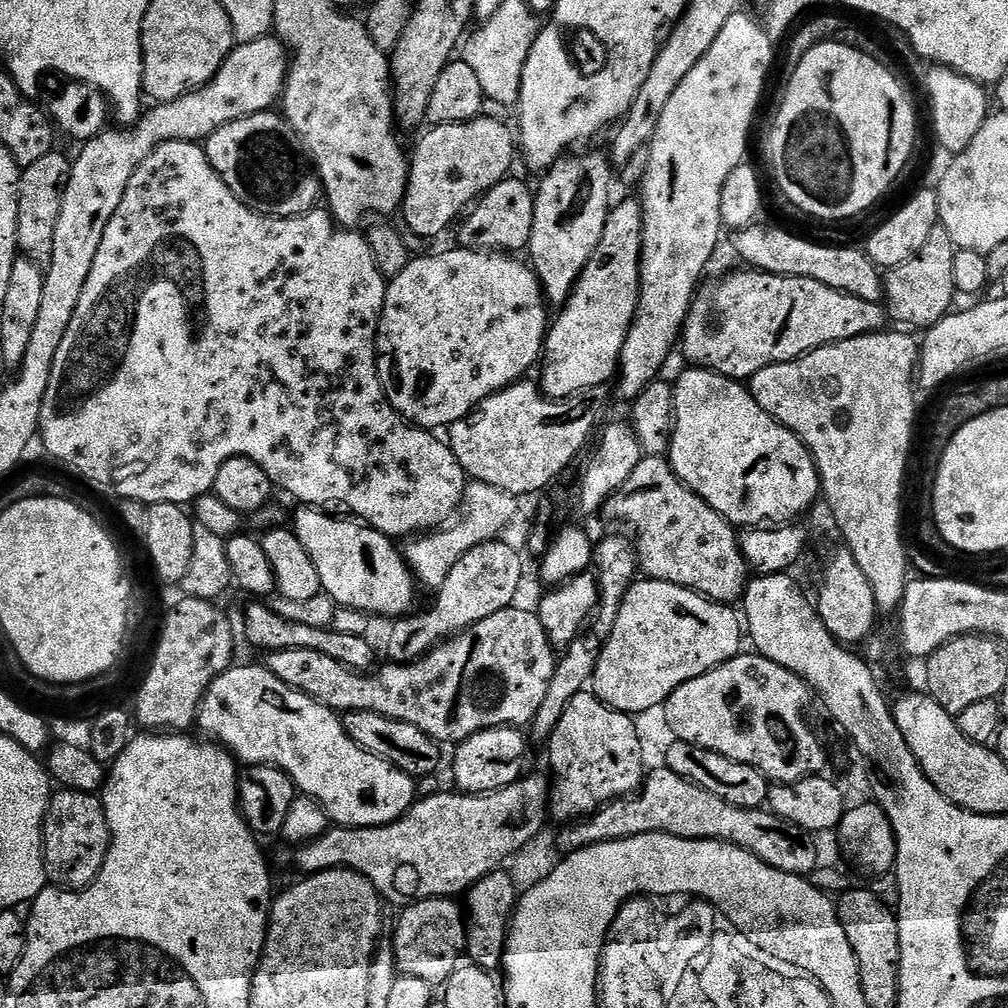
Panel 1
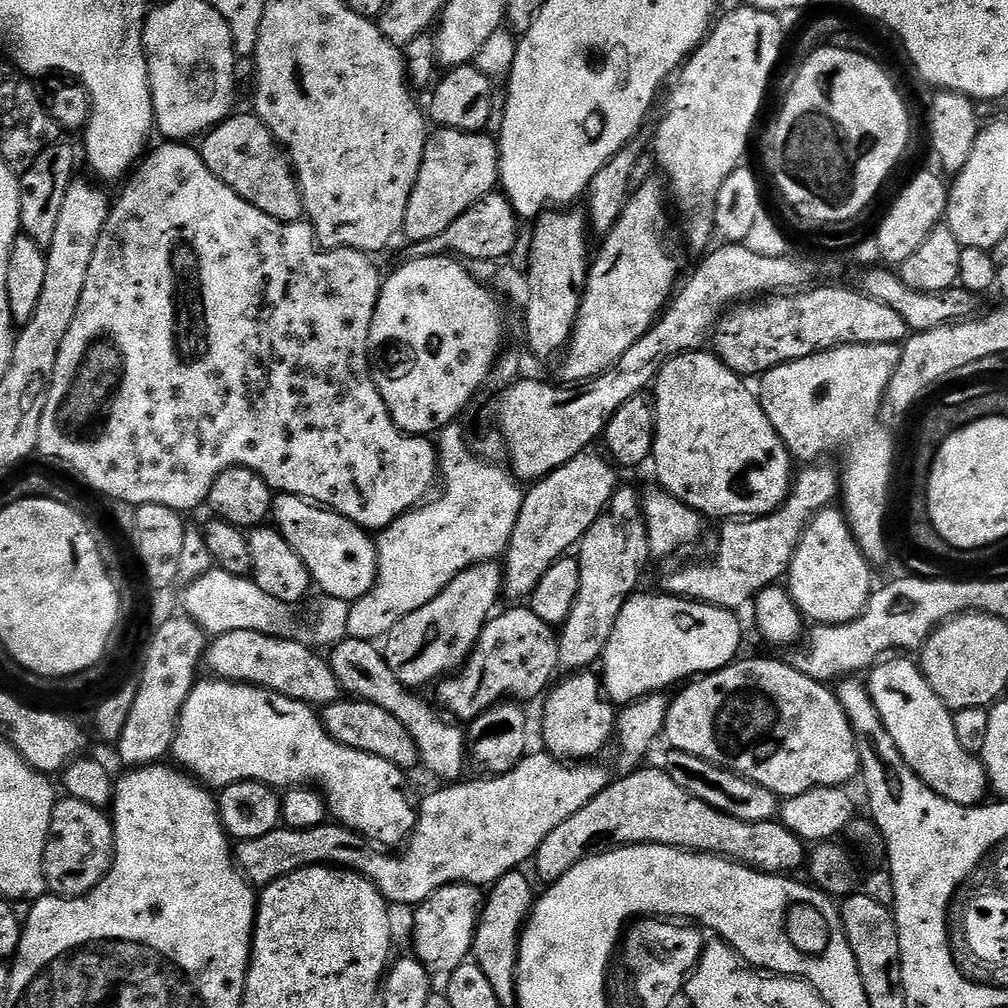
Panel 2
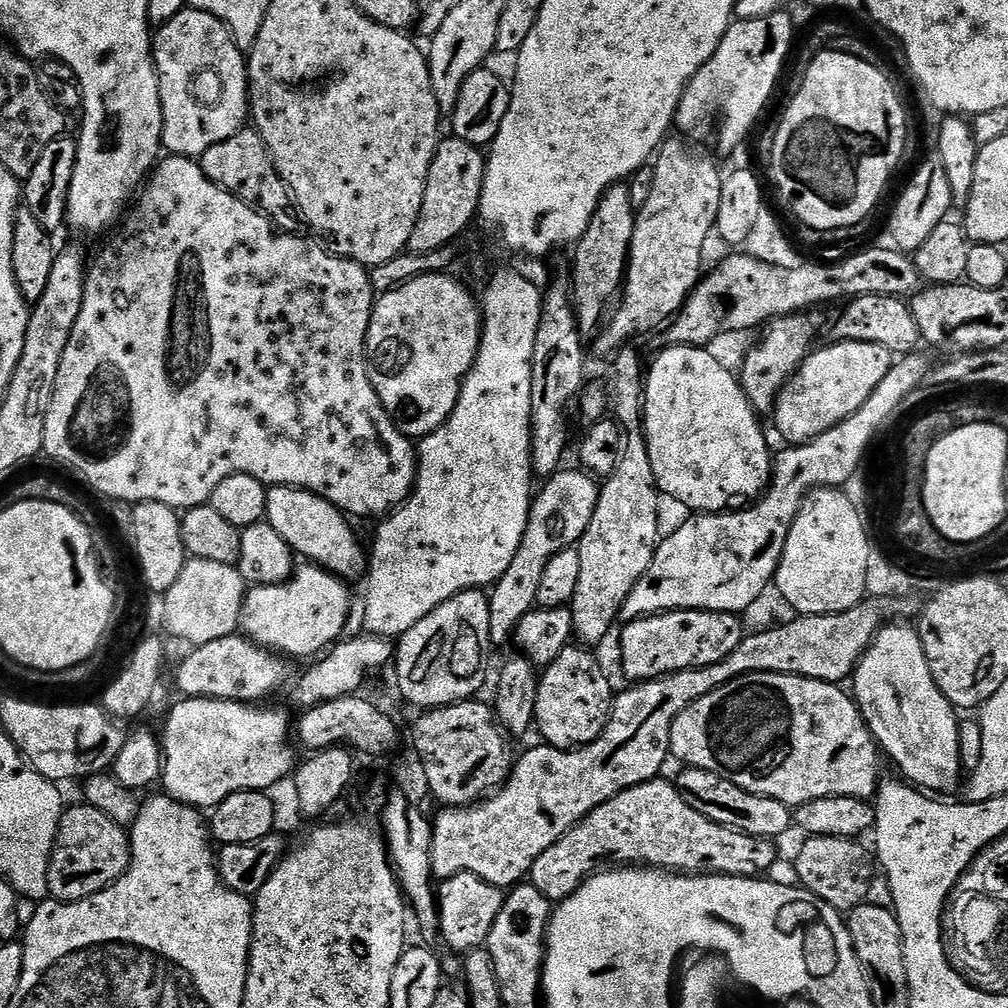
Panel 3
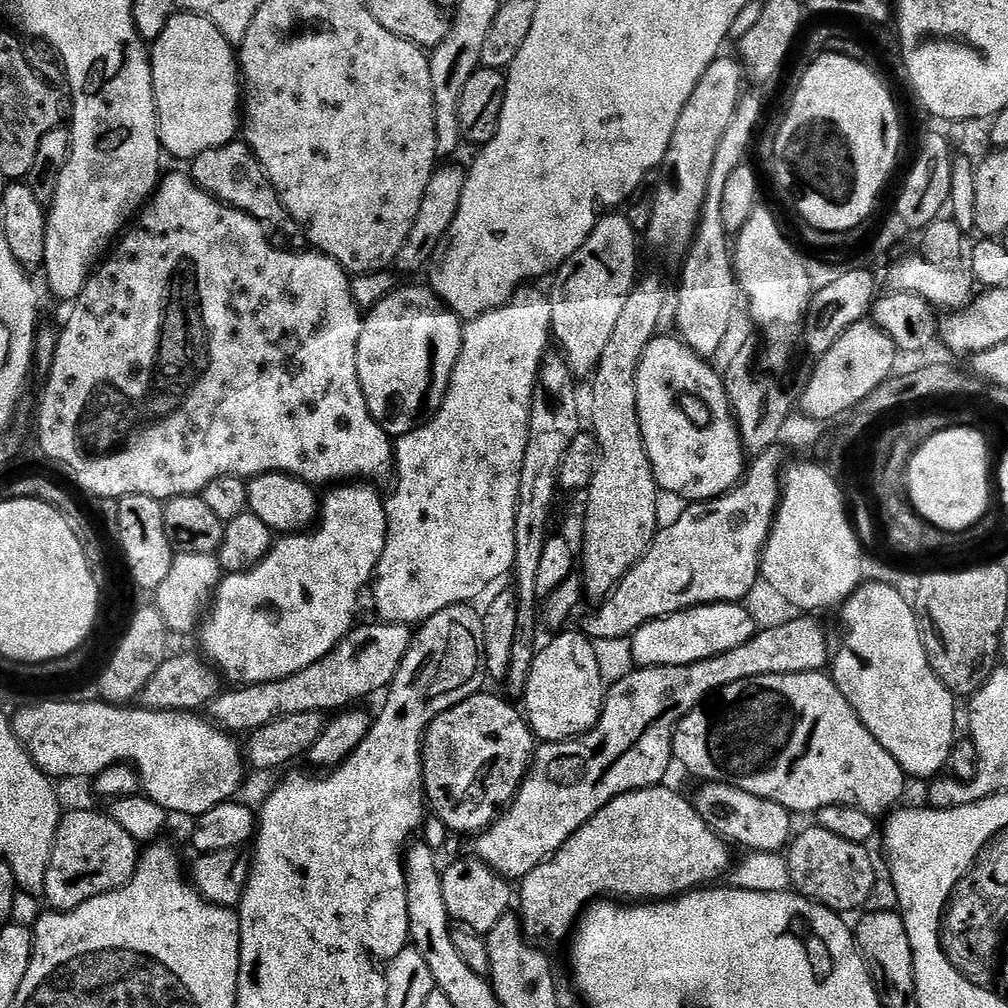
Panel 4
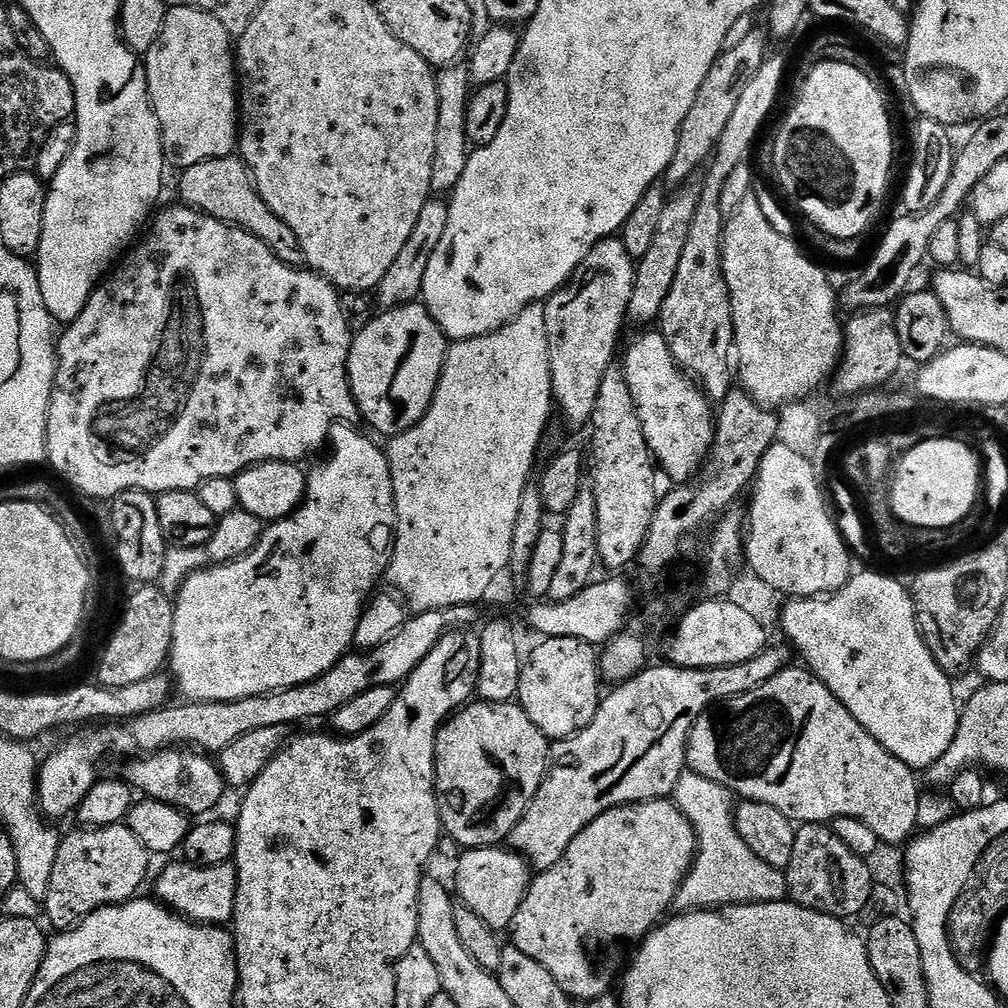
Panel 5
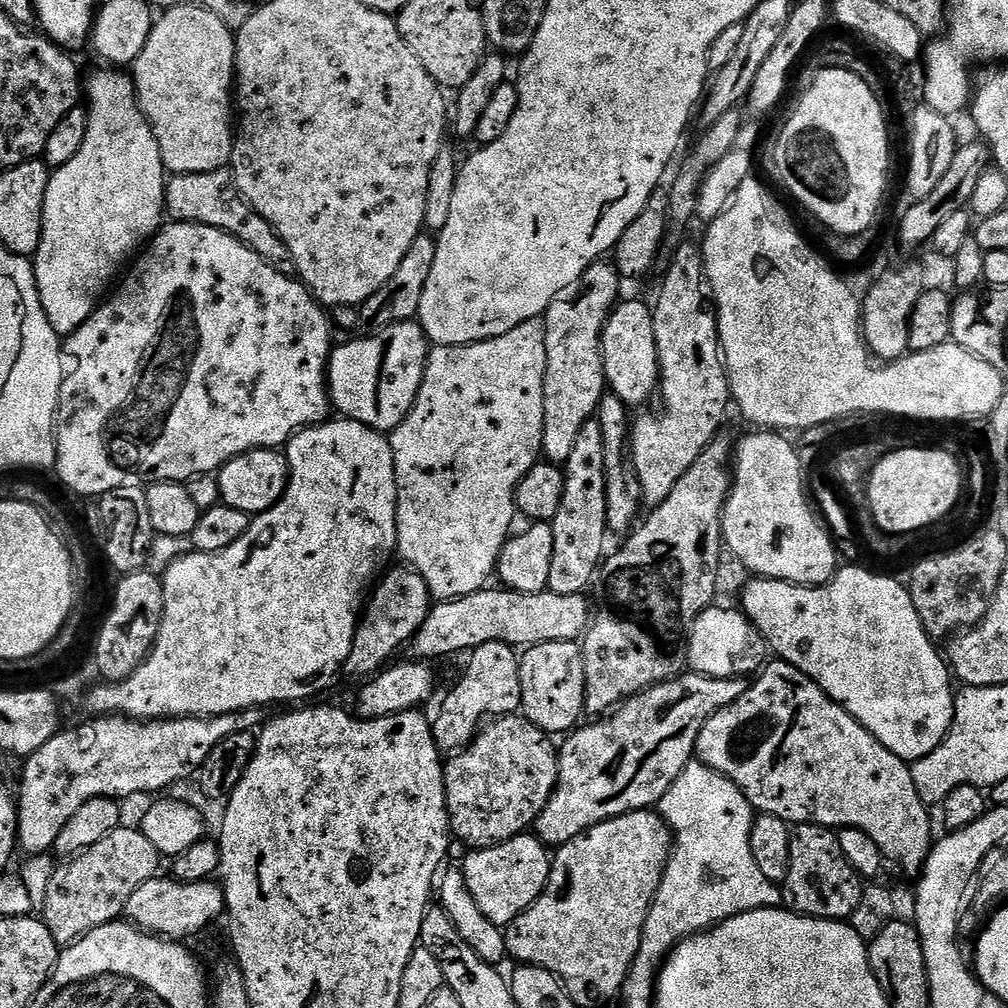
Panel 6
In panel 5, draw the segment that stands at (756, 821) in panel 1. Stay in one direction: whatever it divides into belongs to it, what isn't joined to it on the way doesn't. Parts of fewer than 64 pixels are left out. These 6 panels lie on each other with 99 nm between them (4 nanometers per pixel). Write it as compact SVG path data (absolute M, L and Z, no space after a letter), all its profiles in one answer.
M671 799L643 800L637 804L623 804L617 808L606 810L601 816L594 818L594 822L590 822L590 826L586 826L586 830L582 830L582 834L578 834L578 838L574 838L574 842L570 842L570 846L566 846L566 854L562 854L562 858L558 858L558 862L554 862L554 866L550 866L550 870L536 872L533 875L526 898L522 898L522 906L518 906L518 914L514 914L514 922L510 929L510 935L512 935L510 944L517 947L527 957L534 958L539 965L544 966L555 982L558 982L558 986L572 1000L587 1002L609 995L613 991L612 968L606 961L600 960L600 944L616 944L619 940L636 942L657 927L669 915L668 907L671 909L675 905L680 883L688 877L688 871L696 861L697 851L696 832L692 829L692 823L685 818L682 810L677 808Z

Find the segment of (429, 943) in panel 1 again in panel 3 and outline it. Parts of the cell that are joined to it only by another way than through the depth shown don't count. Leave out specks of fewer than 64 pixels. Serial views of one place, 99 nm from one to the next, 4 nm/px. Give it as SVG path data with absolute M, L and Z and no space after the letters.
M463 872L443 881L438 888L439 939L444 939L454 951L460 952L459 954L467 954L475 948L484 948L494 926L495 916L503 908L505 895L505 889L487 884L482 878L478 878L478 874Z

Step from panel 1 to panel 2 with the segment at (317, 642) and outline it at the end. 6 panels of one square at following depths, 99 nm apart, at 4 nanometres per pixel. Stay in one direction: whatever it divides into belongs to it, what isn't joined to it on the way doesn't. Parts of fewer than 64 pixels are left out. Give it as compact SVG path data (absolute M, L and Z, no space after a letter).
M348 636L333 647L330 654L334 678L338 678L341 693L365 700L374 706L382 706L382 710L394 714L394 718L398 718L398 722L402 722L402 726L410 730L410 738L414 738L418 746L420 764L423 767L428 767L440 782L456 782L465 775L464 763L467 765L470 760L465 729L447 715L441 714L435 707L432 709L420 697L423 695L405 686L394 674L394 670L390 670L388 659L373 641Z

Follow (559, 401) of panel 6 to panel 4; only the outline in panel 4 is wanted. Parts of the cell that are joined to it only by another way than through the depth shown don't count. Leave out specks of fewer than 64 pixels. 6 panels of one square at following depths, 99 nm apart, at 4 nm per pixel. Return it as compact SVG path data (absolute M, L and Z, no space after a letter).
M613 210L601 216L594 230L590 230L590 238L586 238L586 242L582 242L582 246L574 250L574 254L559 268L551 281L552 336L555 343L556 340L560 343L559 355L564 357L576 378L591 377L596 371L602 353L606 351L606 345L614 334L614 326L618 323L621 311L626 307L626 298L630 298L633 288L636 287L636 263L640 260L636 253L636 238L638 231L630 224L627 215Z

